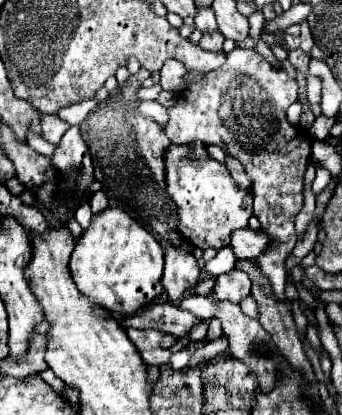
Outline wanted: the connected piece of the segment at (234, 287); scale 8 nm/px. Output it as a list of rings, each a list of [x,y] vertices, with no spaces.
[[[232,269],[230,273],[218,275],[216,285],[214,285],[214,295],[218,299],[226,299],[232,303],[240,303],[244,297],[250,295],[250,279],[244,271]]]

